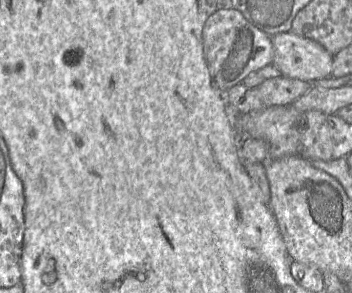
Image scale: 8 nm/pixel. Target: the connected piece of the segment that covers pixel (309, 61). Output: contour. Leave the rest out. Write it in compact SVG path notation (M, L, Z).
M292 31L272 36L273 62L282 76L314 82L332 76L333 59L322 45Z

